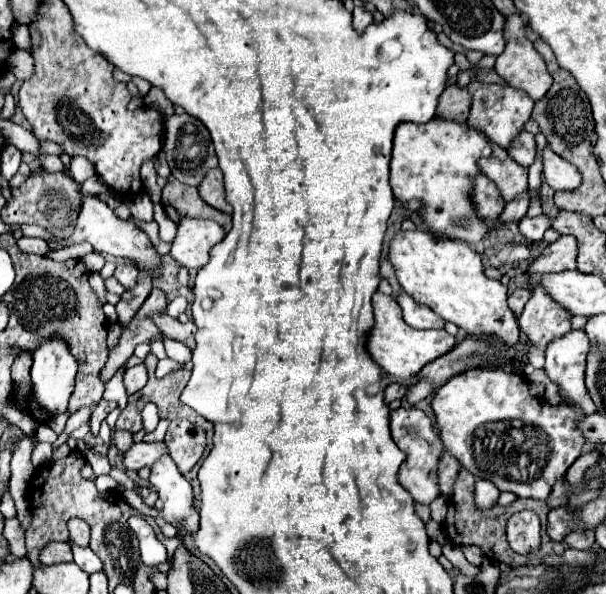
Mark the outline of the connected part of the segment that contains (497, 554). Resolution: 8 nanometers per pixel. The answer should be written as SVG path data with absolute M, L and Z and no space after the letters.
M461 469L461 471L459 471L459 477L457 477L457 481L455 481L453 497L449 499L449 513L447 513L447 519L445 519L445 523L443 523L443 529L445 529L445 533L447 533L447 537L449 537L451 543L455 543L455 545L477 545L477 547L483 549L483 553L487 555L489 561L495 561L495 563L501 563L501 561L503 561L505 565L517 563L517 567L521 567L521 565L539 565L539 561L541 561L541 557L543 557L545 553L553 553L553 551L555 551L555 543L553 543L551 539L547 539L545 533L543 533L543 537L541 537L541 547L539 547L537 553L533 553L533 557L531 557L531 555L527 555L527 557L515 555L515 551L509 547L507 537L505 537L505 523L507 523L507 519L509 519L515 511L523 511L523 509L533 509L533 511L539 515L539 519L541 519L541 523L543 523L543 527L545 527L545 523L547 523L547 513L549 513L545 501L517 499L515 503L511 503L511 505L507 505L507 507L477 509L477 505L475 505L475 477L473 477L467 469Z

